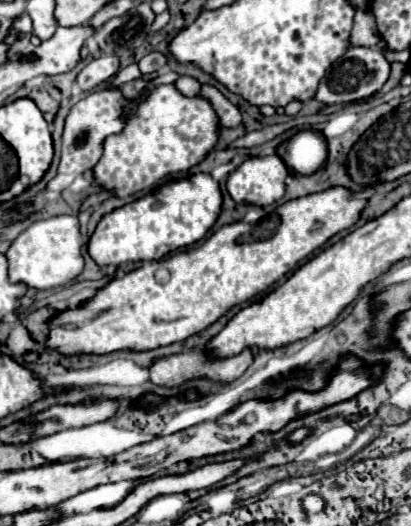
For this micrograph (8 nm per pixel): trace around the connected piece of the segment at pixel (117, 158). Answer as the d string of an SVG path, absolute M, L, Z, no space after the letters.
M174 83L158 85L124 119L124 129L104 139L102 157L92 169L94 183L120 199L140 193L166 175L188 171L204 161L218 141L218 131L220 121L208 99L184 97Z

